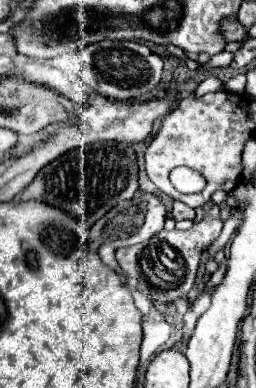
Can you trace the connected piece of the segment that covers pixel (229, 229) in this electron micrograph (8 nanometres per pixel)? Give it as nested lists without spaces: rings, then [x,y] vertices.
[[[234,212],[234,214],[224,222],[224,230],[222,230],[220,238],[218,238],[210,248],[208,248],[210,260],[214,260],[214,258],[216,258],[216,252],[218,252],[220,248],[224,248],[224,246],[230,242],[230,238],[232,238],[232,234],[236,232],[238,226],[240,226],[240,216],[238,216],[238,212]]]

